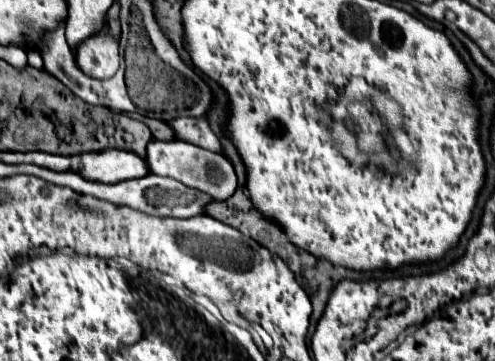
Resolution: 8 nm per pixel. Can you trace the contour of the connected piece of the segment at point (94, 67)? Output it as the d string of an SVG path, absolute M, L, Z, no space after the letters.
M102 27L78 45L76 63L94 79L108 79L118 71L118 41L110 35L108 27Z

